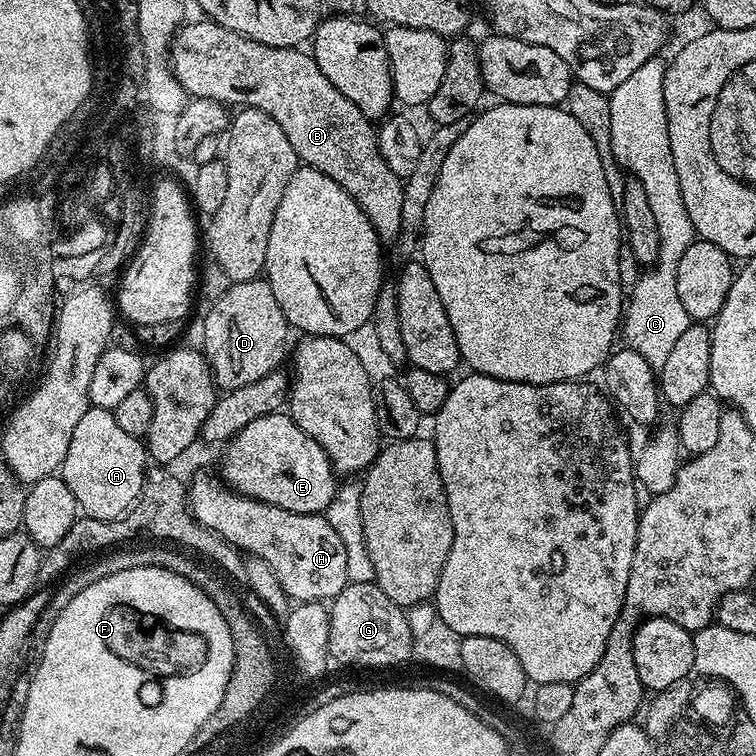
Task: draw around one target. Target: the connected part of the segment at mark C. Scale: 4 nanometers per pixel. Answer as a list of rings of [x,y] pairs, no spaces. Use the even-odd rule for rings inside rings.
[[[663,55],[650,58],[642,66],[638,66],[638,70],[634,70],[634,74],[630,74],[630,78],[626,78],[626,82],[622,82],[622,86],[618,86],[608,96],[609,112],[610,112],[610,146],[612,153],[616,159],[616,163],[620,165],[625,173],[631,174],[638,182],[642,182],[642,190],[646,190],[646,202],[650,202],[650,210],[654,214],[654,222],[658,222],[658,238],[660,245],[658,246],[658,258],[656,263],[651,265],[636,280],[636,285],[633,286],[632,292],[630,288],[630,295],[626,300],[626,307],[622,313],[622,340],[627,347],[642,354],[646,362],[652,369],[659,370],[666,362],[666,357],[670,354],[670,349],[678,343],[679,336],[685,332],[689,326],[689,318],[686,314],[686,309],[682,306],[682,301],[678,298],[678,282],[676,275],[678,274],[678,261],[682,259],[682,254],[686,254],[686,250],[692,244],[692,241],[697,239],[694,226],[690,222],[690,214],[686,214],[686,202],[682,202],[682,186],[678,186],[678,174],[674,170],[674,154],[670,154],[670,130],[668,129],[668,119],[666,118],[666,98],[664,97],[664,83],[666,82],[666,70],[668,69],[665,57]]]

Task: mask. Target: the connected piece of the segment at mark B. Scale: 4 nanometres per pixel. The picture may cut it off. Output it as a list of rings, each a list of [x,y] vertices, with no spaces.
[[[202,20],[187,23],[178,30],[172,41],[170,67],[191,97],[210,98],[225,106],[236,104],[235,106],[254,108],[270,114],[278,126],[282,127],[290,146],[294,146],[297,161],[326,174],[326,178],[334,178],[334,182],[338,182],[338,186],[342,186],[342,190],[346,190],[346,194],[350,194],[350,198],[354,198],[354,202],[362,206],[381,245],[395,245],[402,226],[402,180],[382,156],[373,121],[368,120],[350,98],[344,97],[335,89],[334,84],[318,68],[311,53],[302,48],[266,46],[265,43],[247,39],[236,31],[227,30],[221,24]]]

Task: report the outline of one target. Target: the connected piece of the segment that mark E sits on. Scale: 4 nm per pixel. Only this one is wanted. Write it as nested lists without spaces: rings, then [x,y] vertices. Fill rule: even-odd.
[[[279,411],[266,414],[262,418],[254,418],[250,426],[243,428],[233,440],[223,445],[222,452],[224,457],[220,460],[218,472],[223,483],[231,491],[238,492],[241,496],[248,496],[251,500],[261,500],[298,514],[314,516],[327,513],[338,487],[338,473],[332,467],[330,458],[322,450],[322,446],[318,446],[318,442],[314,442],[310,434],[301,430],[291,415]]]

